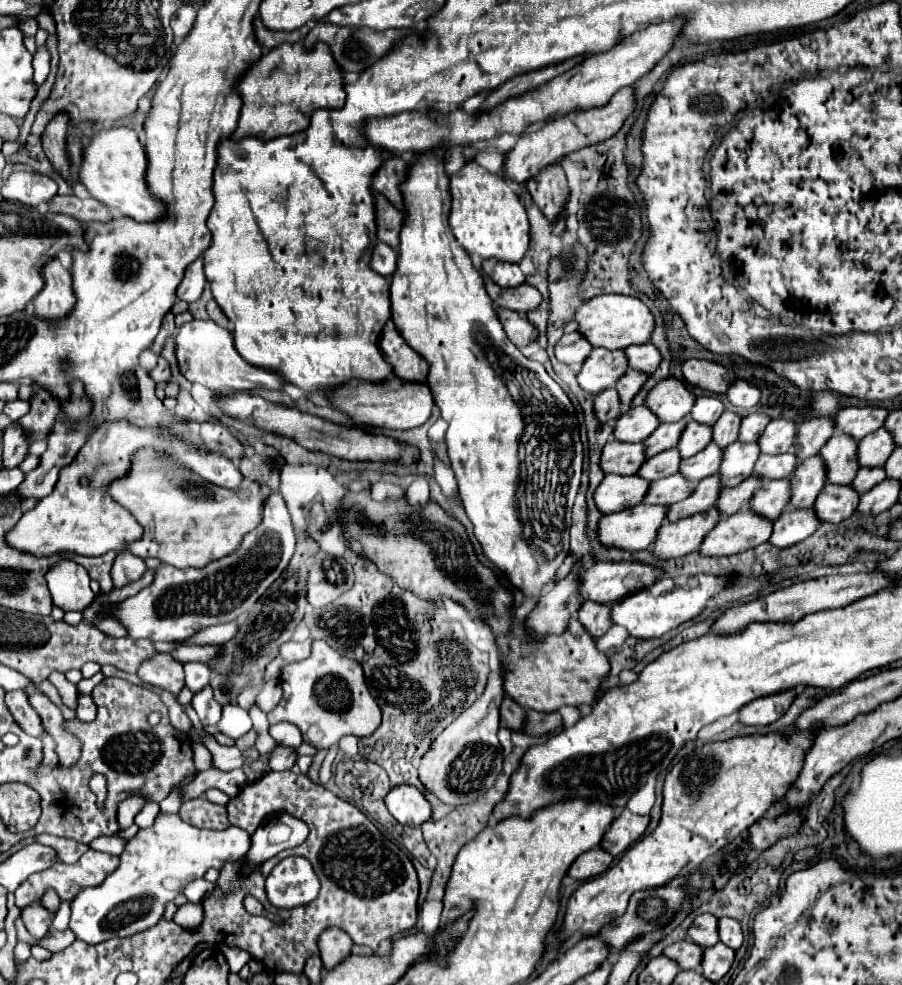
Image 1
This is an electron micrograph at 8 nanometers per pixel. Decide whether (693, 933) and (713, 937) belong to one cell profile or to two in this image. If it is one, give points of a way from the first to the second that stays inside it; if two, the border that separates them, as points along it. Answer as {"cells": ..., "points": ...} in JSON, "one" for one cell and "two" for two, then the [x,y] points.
{"cells":"one","points":[[703,933]]}

